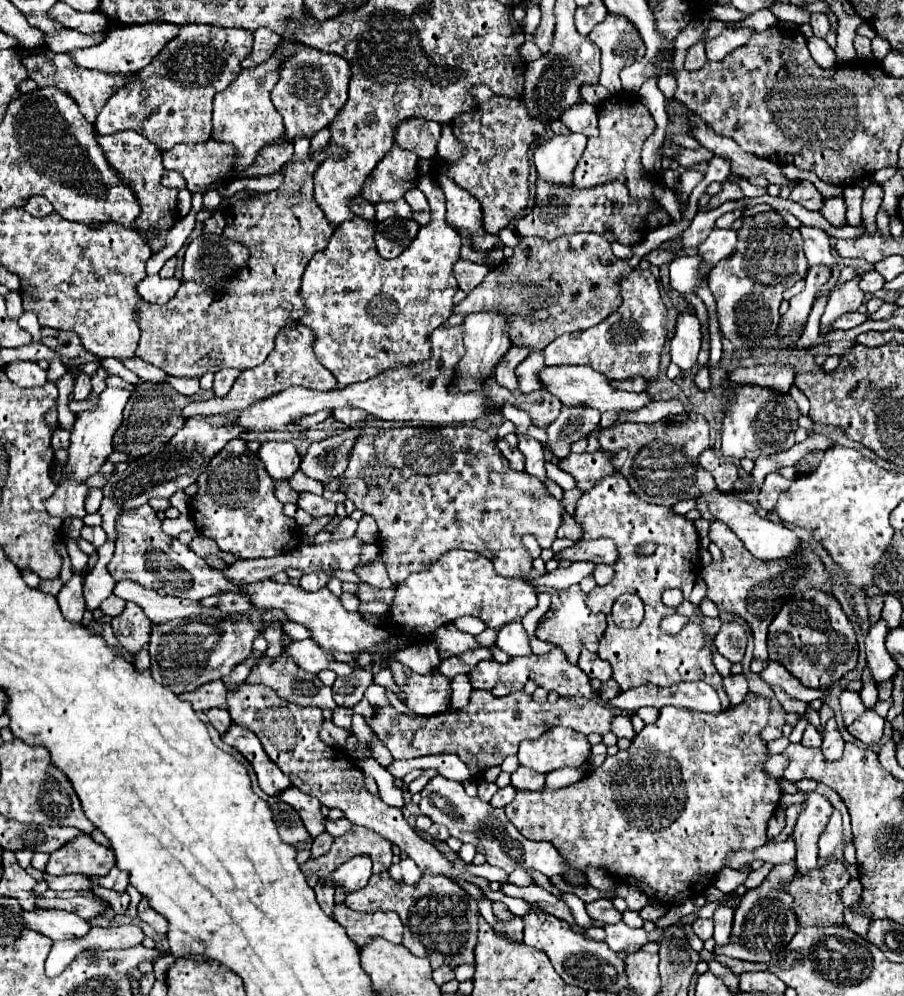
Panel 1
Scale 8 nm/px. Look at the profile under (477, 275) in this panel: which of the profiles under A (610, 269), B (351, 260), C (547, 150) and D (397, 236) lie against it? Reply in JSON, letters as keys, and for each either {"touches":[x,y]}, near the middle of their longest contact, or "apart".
{"A":{"touches":[480,283]},"B":{"touches":[454,275]},"C":"apart","D":"apart"}

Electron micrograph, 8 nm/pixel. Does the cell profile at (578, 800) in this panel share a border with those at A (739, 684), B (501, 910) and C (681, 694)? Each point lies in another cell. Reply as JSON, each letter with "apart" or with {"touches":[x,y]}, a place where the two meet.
{"A":{"touches":[741,701]},"B":"apart","C":{"touches":[691,709]}}

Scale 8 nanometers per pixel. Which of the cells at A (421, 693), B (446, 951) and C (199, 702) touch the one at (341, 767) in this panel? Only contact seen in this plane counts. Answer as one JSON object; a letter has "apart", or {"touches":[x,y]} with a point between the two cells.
{"A":"apart","B":{"touches":[437,873]},"C":{"touches":[226,700]}}

